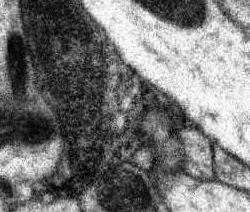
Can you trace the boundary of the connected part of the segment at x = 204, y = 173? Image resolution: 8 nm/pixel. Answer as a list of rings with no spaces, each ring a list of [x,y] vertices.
[[[190,125],[179,129],[177,137],[182,143],[182,169],[187,175],[200,180],[215,180],[214,157],[210,137],[197,126]]]

